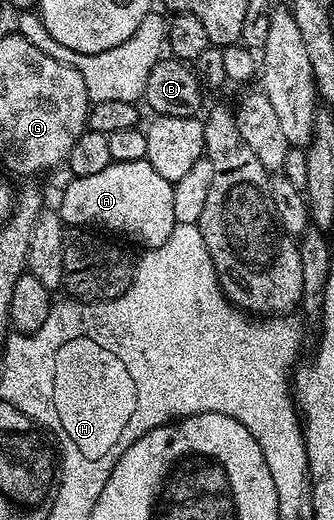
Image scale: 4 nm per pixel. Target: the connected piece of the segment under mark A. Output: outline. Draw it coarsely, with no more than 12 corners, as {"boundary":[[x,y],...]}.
{"boundary":[[146,158],[74,177],[67,227],[159,247],[173,184]]}

